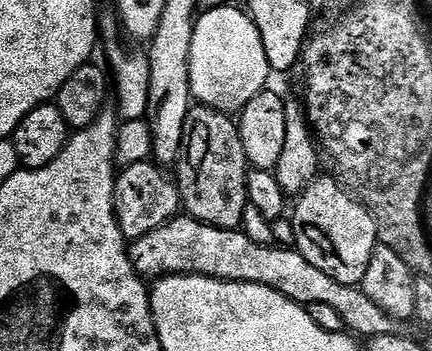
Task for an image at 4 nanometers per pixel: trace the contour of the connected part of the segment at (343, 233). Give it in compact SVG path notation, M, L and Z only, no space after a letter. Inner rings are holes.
M329 174L319 175L297 197L292 208L296 250L316 270L324 270L328 278L345 284L361 285L364 270L372 258L372 250L379 244L377 224L361 199L351 194Z

